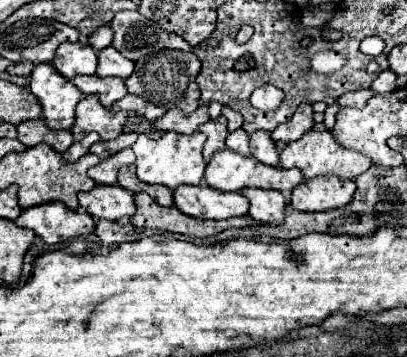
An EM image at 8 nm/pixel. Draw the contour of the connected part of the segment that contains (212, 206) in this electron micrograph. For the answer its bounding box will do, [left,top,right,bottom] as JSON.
[173,186,249,218]

